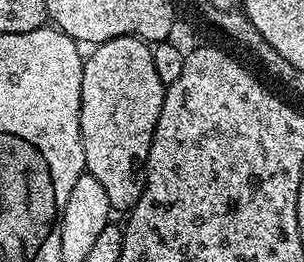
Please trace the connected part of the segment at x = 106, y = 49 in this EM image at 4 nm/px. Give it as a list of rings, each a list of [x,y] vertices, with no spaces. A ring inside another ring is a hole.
[[[117,36],[96,45],[83,70],[81,137],[85,171],[103,185],[114,213],[132,210],[145,189],[145,163],[167,87],[155,71],[152,47],[136,36]]]

